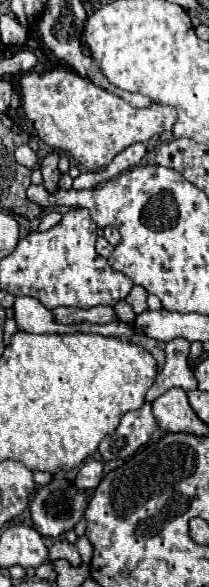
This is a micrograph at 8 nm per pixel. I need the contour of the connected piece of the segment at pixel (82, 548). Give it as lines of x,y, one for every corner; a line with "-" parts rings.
80,536
78,540
76,540
76,548
78,548
78,552
80,552
80,556
82,556
82,562
90,562
90,558
92,558
92,544
90,544
90,540
86,538
86,536

